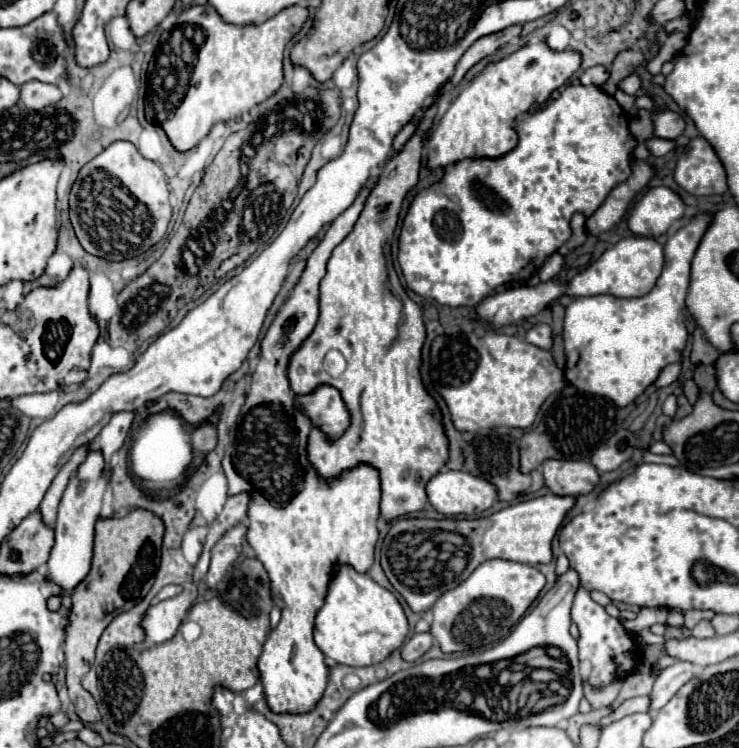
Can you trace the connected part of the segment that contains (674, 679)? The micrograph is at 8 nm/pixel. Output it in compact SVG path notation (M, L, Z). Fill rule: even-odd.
M676 662L664 668L650 692L650 714L656 714L656 710L660 710L690 678L692 678L690 662Z

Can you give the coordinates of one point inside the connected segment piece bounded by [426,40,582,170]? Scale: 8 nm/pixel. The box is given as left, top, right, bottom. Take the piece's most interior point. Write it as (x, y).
(479, 122)

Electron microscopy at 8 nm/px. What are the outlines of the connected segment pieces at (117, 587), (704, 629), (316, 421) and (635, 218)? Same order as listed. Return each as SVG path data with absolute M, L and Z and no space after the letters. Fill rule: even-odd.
M134 508L122 518L98 518L96 522L92 570L70 596L72 606L64 642L66 686L70 700L76 706L76 714L84 724L100 720L100 712L92 694L82 688L80 680L94 664L94 650L108 622L116 614L136 606L152 588L156 570L160 566L162 536L164 536L164 522L154 512L144 508Z
M700 620L700 622L692 628L692 636L696 636L696 638L712 638L712 634L716 634L716 632L714 632L710 620Z
M320 386L316 394L308 398L298 396L300 410L312 418L314 426L320 426L330 438L338 438L348 428L348 410L340 398L340 392L332 386Z
M666 186L650 188L632 208L628 216L628 228L638 236L658 238L682 218L684 202L676 192Z

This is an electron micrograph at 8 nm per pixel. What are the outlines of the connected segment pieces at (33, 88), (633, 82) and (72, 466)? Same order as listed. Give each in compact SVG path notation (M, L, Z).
M30 80L20 86L20 100L30 110L42 110L44 106L50 106L52 102L58 102L60 98L62 98L62 92L58 90L56 84Z
M630 74L630 76L626 76L626 78L618 84L618 88L620 88L622 92L626 92L626 94L636 94L636 90L640 88L640 78L638 78L636 74Z
M80 446L80 448L74 452L74 456L70 458L70 462L64 464L64 468L58 472L58 476L56 476L54 482L52 482L52 486L48 488L48 492L46 492L44 500L42 500L42 504L38 506L38 512L40 512L42 522L44 522L46 526L54 526L62 492L64 492L64 488L66 488L70 476L74 474L74 470L86 460L86 454L88 454L88 446Z

